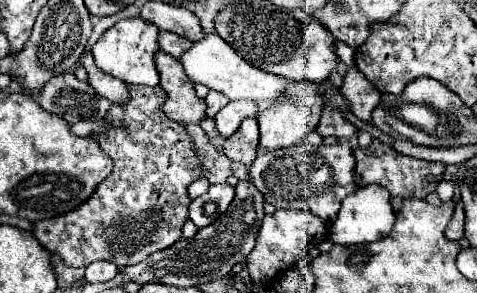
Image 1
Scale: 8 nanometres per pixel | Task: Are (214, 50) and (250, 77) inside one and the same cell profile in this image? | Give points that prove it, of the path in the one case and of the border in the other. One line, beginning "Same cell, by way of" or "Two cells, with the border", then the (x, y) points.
Same cell, by way of (241, 71)

